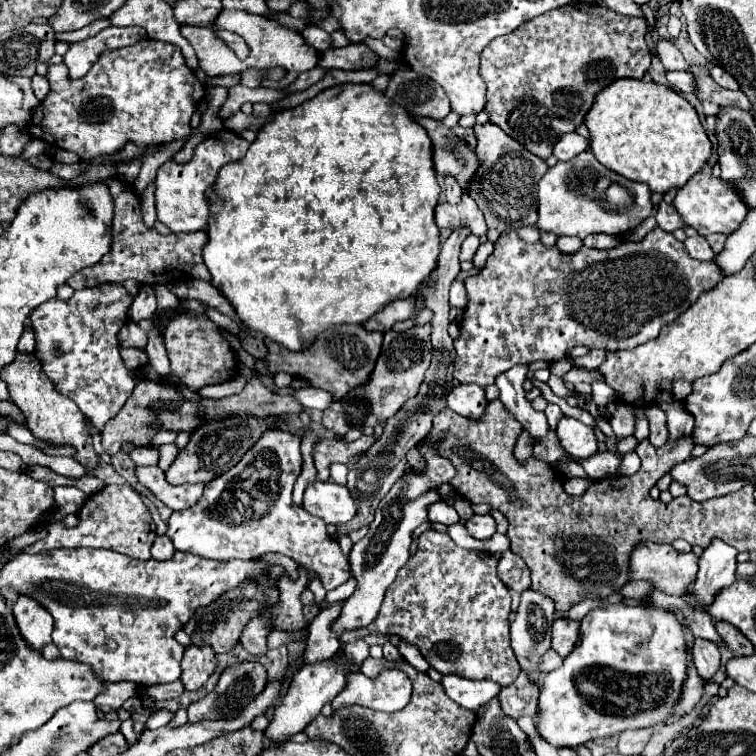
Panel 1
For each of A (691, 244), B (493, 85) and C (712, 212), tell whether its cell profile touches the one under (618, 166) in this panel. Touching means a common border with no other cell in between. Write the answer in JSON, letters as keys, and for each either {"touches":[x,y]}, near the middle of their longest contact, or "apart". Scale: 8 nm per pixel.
{"A":"apart","B":{"touches":[606,86]},"C":{"touches":[692,176]}}

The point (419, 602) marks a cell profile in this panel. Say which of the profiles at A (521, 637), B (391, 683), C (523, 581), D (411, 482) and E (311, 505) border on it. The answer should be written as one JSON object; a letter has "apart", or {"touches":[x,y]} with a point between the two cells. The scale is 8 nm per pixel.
{"A":{"touches":[512,648]},"B":"apart","C":{"touches":[498,575]},"D":{"touches":[390,585]},"E":"apart"}

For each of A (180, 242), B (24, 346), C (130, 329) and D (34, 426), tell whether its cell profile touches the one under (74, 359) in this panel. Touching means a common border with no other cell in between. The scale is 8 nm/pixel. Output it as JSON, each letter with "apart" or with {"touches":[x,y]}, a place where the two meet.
{"A":{"touches":[111,282]},"B":{"touches":[34,337]},"C":{"touches":[118,333]},"D":{"touches":[57,389]}}

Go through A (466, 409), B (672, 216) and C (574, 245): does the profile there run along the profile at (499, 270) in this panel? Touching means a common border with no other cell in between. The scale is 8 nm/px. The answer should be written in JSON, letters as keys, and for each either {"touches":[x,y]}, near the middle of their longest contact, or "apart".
{"A":{"touches":[473,382]},"B":{"touches":[664,229]},"C":{"touches":[565,252]}}

